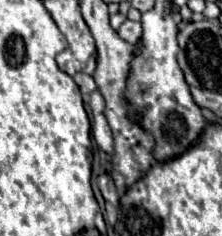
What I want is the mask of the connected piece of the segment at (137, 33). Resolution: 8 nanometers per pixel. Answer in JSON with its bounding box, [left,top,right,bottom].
[117,20,141,44]

